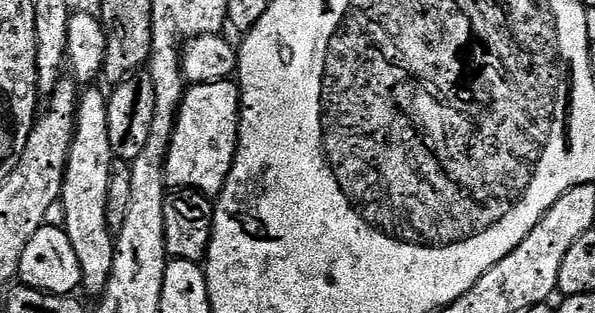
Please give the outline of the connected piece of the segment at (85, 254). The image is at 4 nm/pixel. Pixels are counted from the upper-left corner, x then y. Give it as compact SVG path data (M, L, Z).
M88 96L79 101L71 136L68 165L64 168L64 185L58 188L58 196L60 192L60 200L64 203L62 227L80 263L83 287L85 284L90 291L99 293L112 275L114 251L114 236L108 233L108 167L112 164L113 141L108 130L105 97Z

